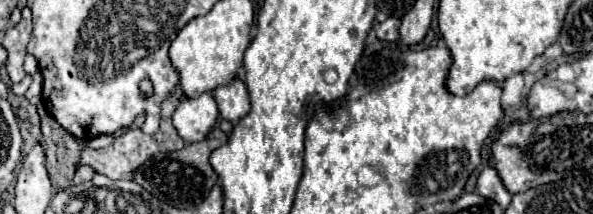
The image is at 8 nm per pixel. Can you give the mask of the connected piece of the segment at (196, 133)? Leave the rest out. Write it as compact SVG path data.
M203 93L197 99L181 97L179 107L173 113L173 125L187 143L197 143L207 137L219 119L219 109L211 93Z

